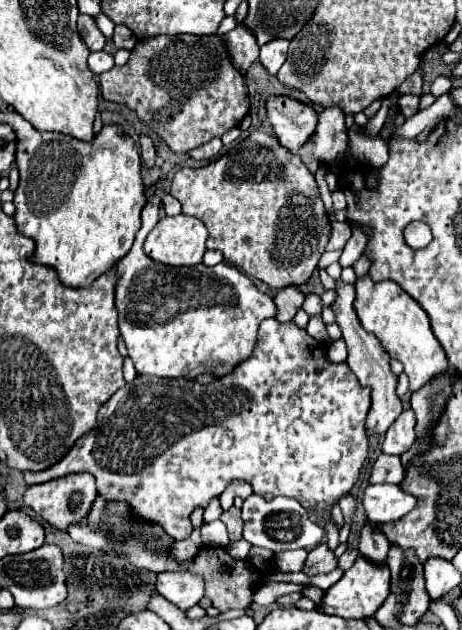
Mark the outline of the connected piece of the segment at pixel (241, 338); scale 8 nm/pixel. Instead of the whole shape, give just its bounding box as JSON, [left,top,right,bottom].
[114,195,276,379]

